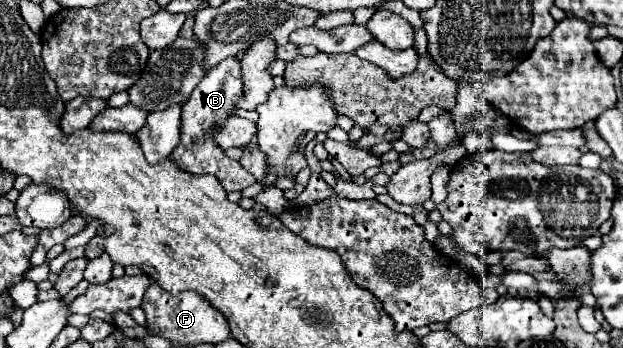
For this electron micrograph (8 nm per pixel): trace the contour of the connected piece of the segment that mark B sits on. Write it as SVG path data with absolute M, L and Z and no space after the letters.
M229 57L223 63L211 67L191 93L191 99L183 105L183 115L181 115L181 143L175 147L171 153L171 159L177 161L177 165L183 171L201 175L201 173L211 173L215 175L225 191L243 191L245 187L253 185L255 177L249 171L243 171L241 163L231 161L225 151L215 143L213 139L213 129L217 123L227 121L231 115L237 111L237 101L243 99L243 75L241 75L241 61L237 57Z

